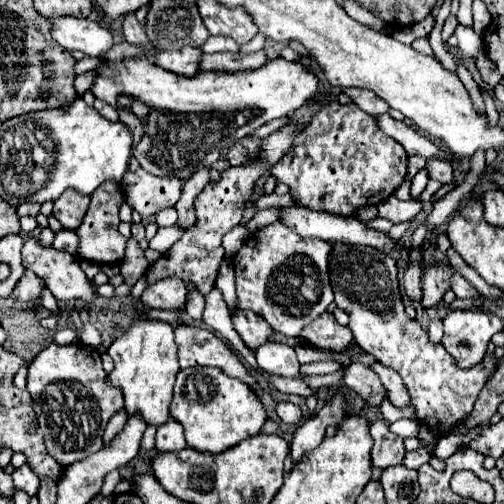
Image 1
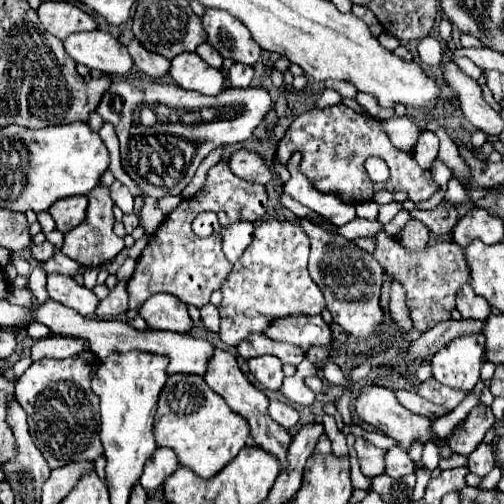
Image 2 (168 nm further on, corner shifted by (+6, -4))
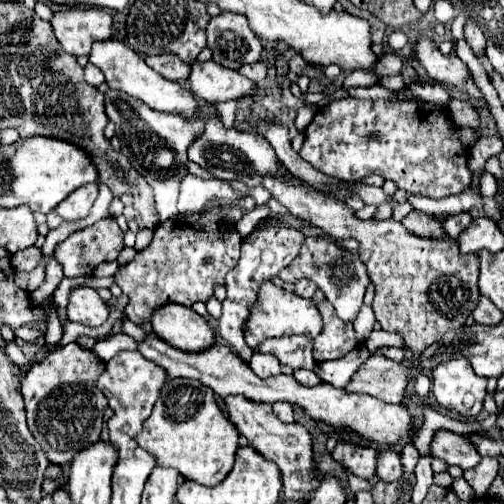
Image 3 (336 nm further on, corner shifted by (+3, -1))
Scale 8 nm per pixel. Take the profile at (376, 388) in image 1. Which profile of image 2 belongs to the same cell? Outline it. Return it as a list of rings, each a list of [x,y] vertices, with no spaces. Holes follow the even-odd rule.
[[[365,386],[363,390],[359,390],[359,392],[355,394],[355,410],[357,410],[357,416],[359,416],[361,422],[365,422],[365,424],[377,428],[379,432],[383,432],[383,434],[395,438],[403,450],[409,450],[409,446],[411,446],[413,440],[421,440],[423,444],[425,444],[427,440],[431,440],[431,442],[435,442],[435,444],[439,446],[439,454],[441,454],[441,456],[451,456],[451,454],[453,454],[453,450],[451,450],[449,444],[447,444],[447,438],[439,438],[439,436],[431,436],[431,434],[429,434],[431,420],[425,418],[425,416],[413,414],[413,412],[409,412],[407,408],[403,408],[403,406],[397,402],[397,398],[393,396],[393,392],[391,392],[389,388],[383,388],[383,386]]]

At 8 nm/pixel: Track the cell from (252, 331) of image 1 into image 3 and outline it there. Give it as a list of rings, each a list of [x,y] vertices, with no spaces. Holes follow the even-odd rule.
[[[290,335],[290,337],[280,337],[280,339],[266,339],[260,347],[260,353],[270,353],[274,355],[280,365],[288,367],[304,367],[304,369],[314,369],[316,361],[312,357],[312,339],[300,337],[300,335]]]

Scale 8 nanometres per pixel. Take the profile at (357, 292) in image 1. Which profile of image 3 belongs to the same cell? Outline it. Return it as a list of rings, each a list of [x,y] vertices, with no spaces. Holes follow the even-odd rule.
[[[324,237],[304,239],[296,261],[292,261],[292,265],[288,265],[288,269],[280,271],[278,277],[286,283],[296,283],[300,279],[314,281],[318,285],[318,289],[324,291],[326,299],[334,305],[334,309],[342,321],[354,321],[356,319],[356,315],[362,307],[362,297],[364,297],[366,287],[370,283],[366,267],[358,259],[358,255],[344,251],[344,249],[338,249],[334,241],[328,241]]]

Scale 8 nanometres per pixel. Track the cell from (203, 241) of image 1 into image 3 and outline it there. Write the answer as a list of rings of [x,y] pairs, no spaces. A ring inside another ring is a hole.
[[[214,203],[202,213],[176,215],[174,219],[160,223],[152,243],[114,273],[114,283],[130,297],[130,303],[124,309],[126,317],[132,323],[142,325],[144,321],[150,321],[160,305],[178,303],[190,307],[196,301],[208,301],[214,293],[214,285],[224,285],[228,271],[236,265],[240,243],[242,237],[222,223],[220,205]]]

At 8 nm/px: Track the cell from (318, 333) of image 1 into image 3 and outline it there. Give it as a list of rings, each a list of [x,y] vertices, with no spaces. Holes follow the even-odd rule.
[[[270,281],[260,287],[260,297],[256,305],[252,307],[252,313],[248,317],[248,325],[244,325],[244,341],[248,341],[248,347],[256,351],[260,341],[270,337],[286,337],[286,335],[306,335],[314,339],[322,331],[322,319],[316,309],[316,303],[312,299],[296,297],[296,293],[286,291]]]

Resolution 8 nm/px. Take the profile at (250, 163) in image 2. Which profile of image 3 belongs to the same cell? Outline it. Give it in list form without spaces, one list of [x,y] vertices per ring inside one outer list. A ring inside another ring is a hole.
[[[264,177],[262,185],[294,217],[326,231],[326,235],[336,241],[354,237],[360,243],[358,255],[366,265],[370,281],[376,285],[372,301],[376,321],[384,331],[400,333],[404,347],[414,355],[440,341],[446,331],[462,327],[472,315],[472,309],[476,309],[476,301],[480,299],[478,257],[460,255],[454,239],[422,239],[408,233],[408,229],[394,219],[358,221],[352,209],[344,207],[340,201],[304,187],[286,187],[274,177]]]

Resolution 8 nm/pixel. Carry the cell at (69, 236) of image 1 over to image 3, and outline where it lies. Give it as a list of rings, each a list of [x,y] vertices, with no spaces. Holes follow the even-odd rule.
[[[28,247],[10,257],[10,263],[16,271],[32,271],[40,261],[42,261],[42,255],[38,247]]]

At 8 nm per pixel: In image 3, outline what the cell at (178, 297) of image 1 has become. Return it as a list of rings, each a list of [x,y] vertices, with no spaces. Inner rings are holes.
[[[164,305],[154,311],[150,323],[162,341],[180,351],[200,353],[214,345],[212,327],[190,307]]]

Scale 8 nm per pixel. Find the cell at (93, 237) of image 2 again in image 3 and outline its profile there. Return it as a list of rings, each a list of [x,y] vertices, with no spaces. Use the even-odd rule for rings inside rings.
[[[106,217],[106,219],[102,219],[102,221],[98,221],[98,223],[90,225],[90,227],[86,227],[80,233],[72,233],[68,239],[64,239],[62,243],[58,243],[56,251],[54,251],[54,259],[62,265],[64,277],[92,275],[94,269],[102,261],[110,261],[110,259],[118,257],[118,253],[124,249],[122,237],[124,237],[124,233],[120,231],[116,219],[114,217]]]

